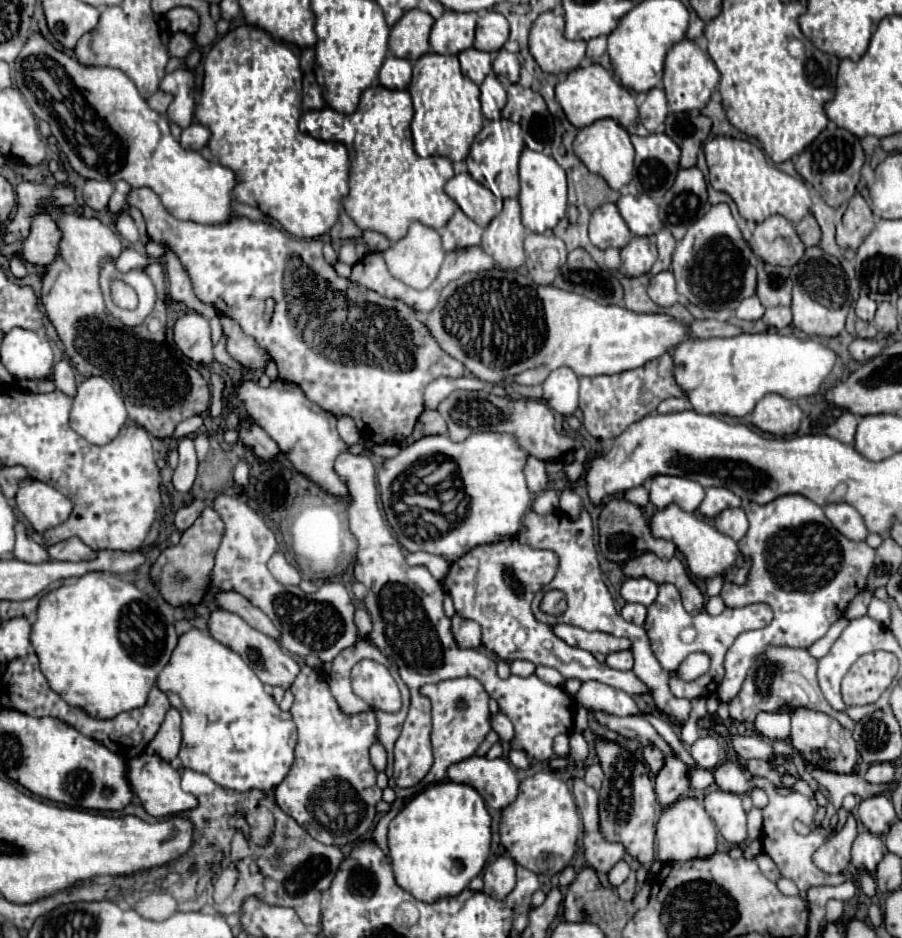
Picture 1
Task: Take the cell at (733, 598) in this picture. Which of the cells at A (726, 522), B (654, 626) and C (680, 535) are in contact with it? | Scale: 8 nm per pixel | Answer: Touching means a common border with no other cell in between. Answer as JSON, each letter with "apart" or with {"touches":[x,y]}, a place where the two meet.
{"A":{"touches":[747,521]},"B":{"touches":[743,632]},"C":{"touches":[749,568]}}

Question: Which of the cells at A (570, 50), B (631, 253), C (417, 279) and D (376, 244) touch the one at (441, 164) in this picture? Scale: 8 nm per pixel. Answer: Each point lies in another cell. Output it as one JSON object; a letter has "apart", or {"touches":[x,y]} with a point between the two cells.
{"A":"apart","B":"apart","C":{"touches":[411,224]},"D":{"touches":[379,233]}}

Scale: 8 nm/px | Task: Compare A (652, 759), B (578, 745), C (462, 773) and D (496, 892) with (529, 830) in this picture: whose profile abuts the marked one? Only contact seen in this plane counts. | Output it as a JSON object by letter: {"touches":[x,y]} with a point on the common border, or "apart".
{"A":"apart","B":"apart","C":{"touches":[516,797]},"D":{"touches":[511,858]}}

